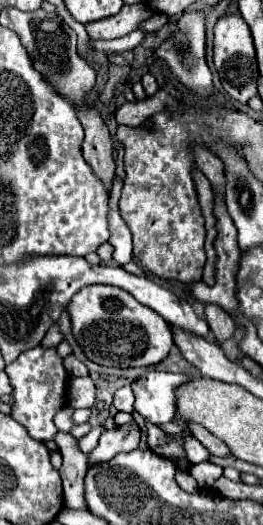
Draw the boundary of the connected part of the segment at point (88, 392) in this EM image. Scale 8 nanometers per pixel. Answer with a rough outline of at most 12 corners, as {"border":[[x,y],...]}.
{"border":[[75,377],[69,387],[69,405],[89,409],[95,403],[91,377]]}

